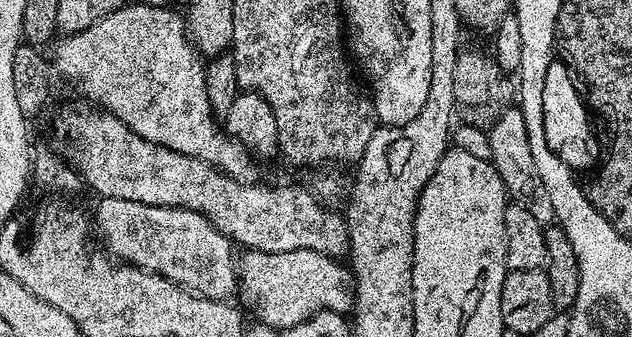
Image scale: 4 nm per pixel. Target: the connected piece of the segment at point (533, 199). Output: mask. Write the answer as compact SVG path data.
M507 108L488 130L490 139L489 161L494 163L496 172L504 184L507 195L519 202L536 220L540 220L543 228L555 221L552 208L552 196L548 196L548 188L544 188L544 180L540 176L540 168L536 168L536 156L532 156L532 144L528 140L528 128L524 124L521 109Z

